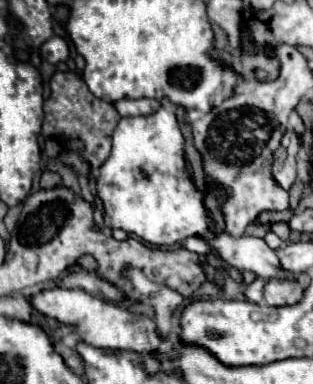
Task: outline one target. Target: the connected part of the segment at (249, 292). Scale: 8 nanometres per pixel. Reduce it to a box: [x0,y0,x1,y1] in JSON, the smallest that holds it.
[246,279,264,303]

